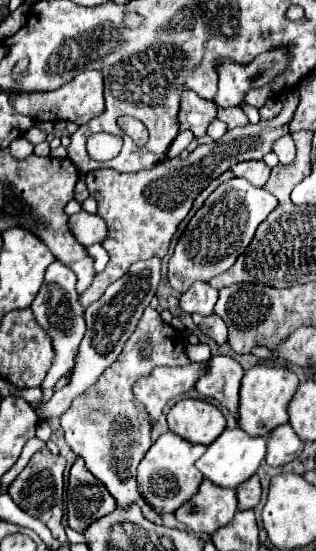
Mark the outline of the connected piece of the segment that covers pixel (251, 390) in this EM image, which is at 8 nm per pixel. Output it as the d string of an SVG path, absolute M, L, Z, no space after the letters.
M255 365L245 371L241 379L241 391L239 391L239 427L257 435L265 437L271 429L283 425L289 421L287 405L297 389L297 375L291 369L273 367L273 365Z

